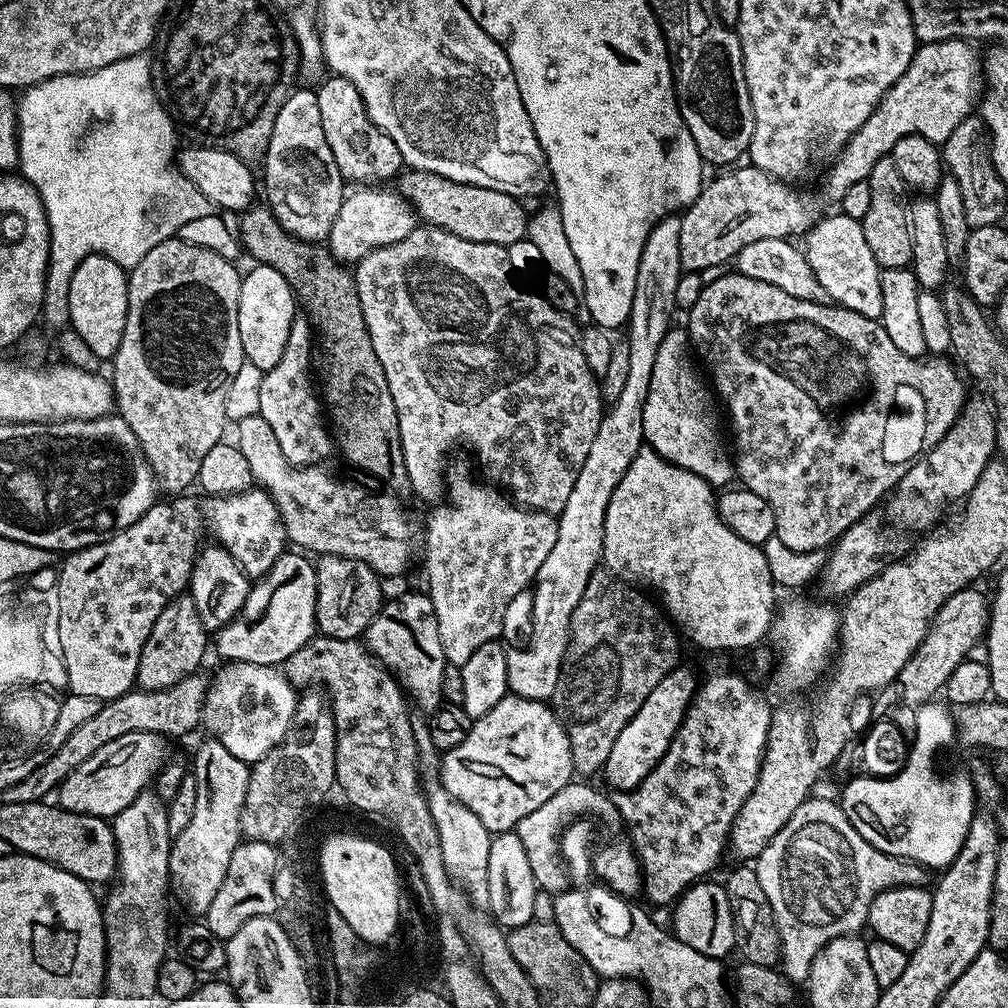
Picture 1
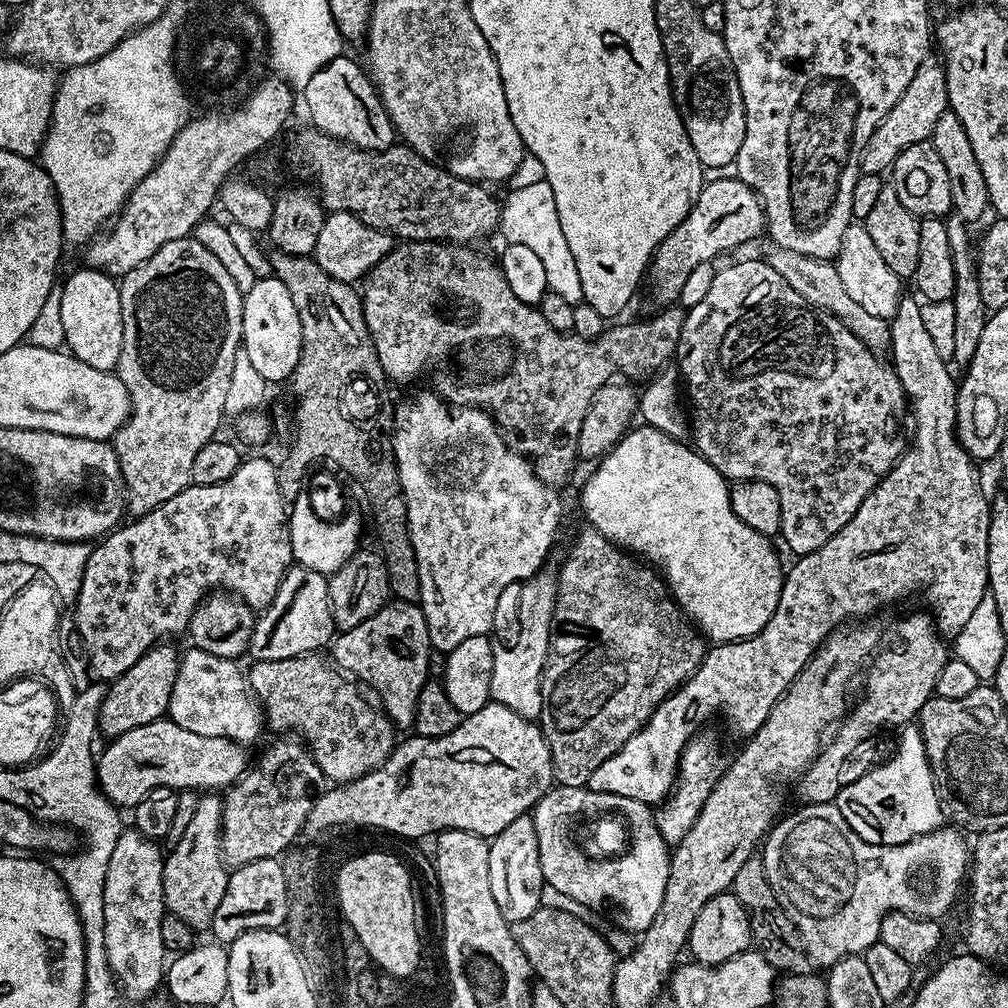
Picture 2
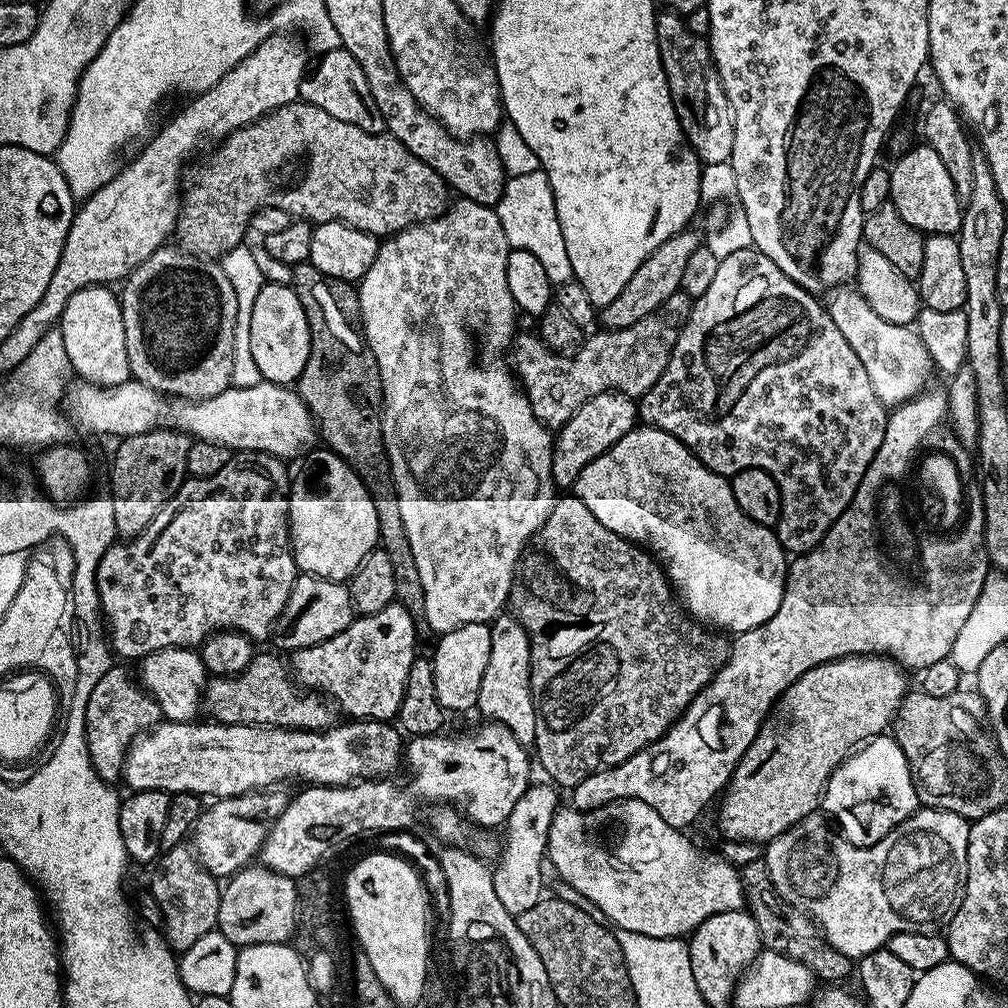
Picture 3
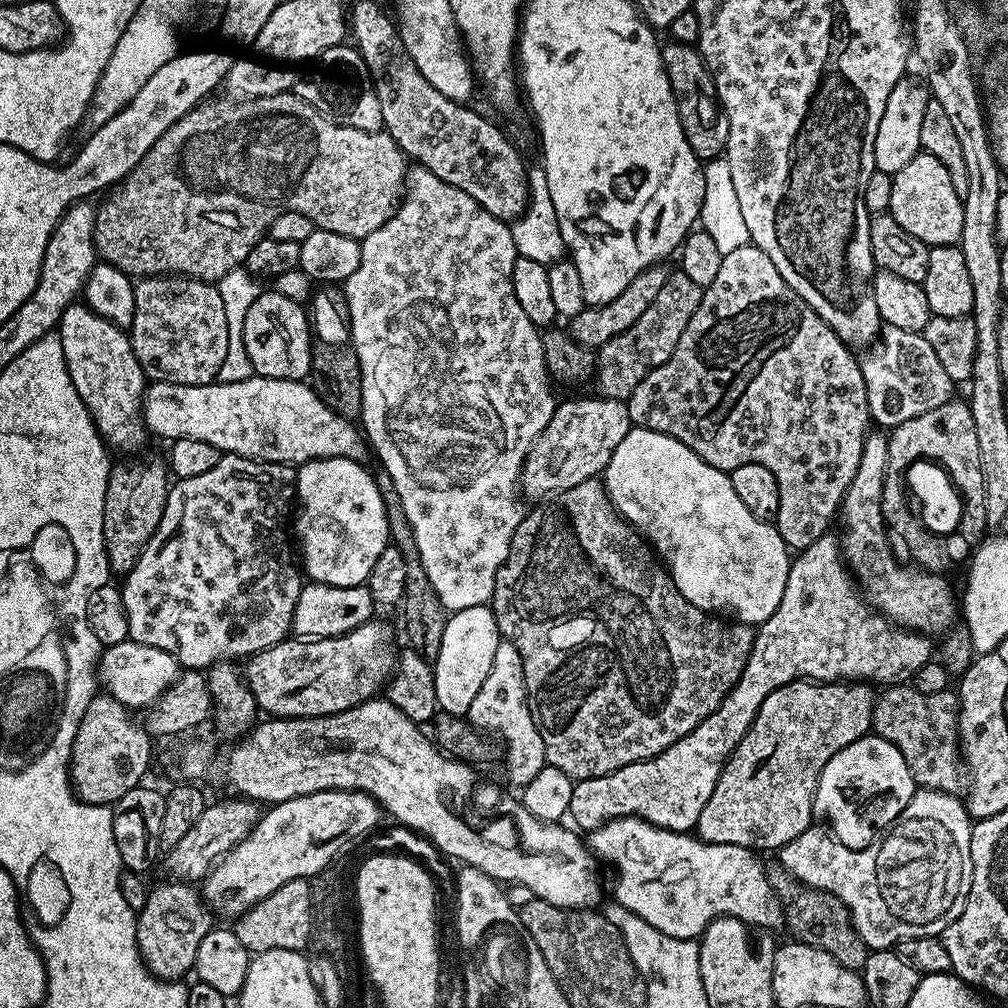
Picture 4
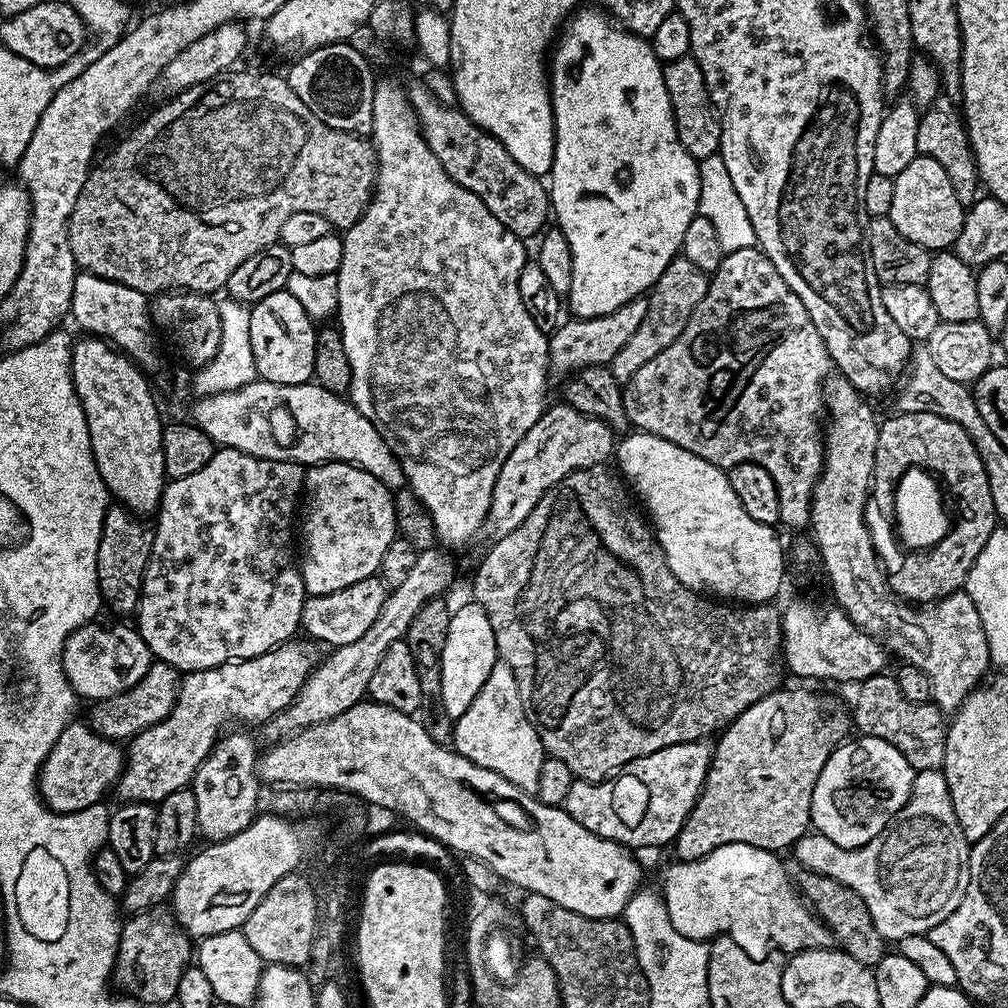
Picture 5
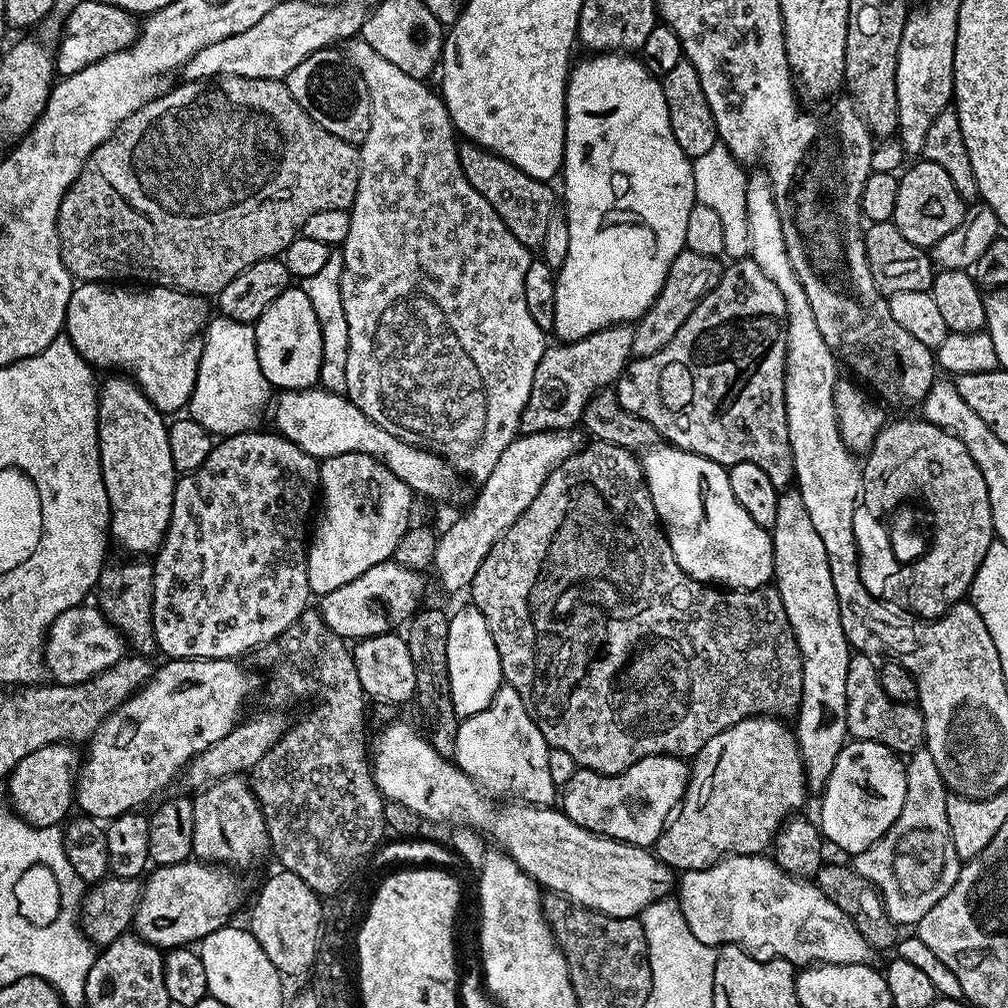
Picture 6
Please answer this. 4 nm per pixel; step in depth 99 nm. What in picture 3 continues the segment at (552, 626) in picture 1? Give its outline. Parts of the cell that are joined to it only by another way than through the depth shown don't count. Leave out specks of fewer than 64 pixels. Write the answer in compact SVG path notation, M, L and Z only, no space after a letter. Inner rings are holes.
M497 618L491 621L490 662L486 662L486 674L482 674L482 686L478 690L476 708L489 721L506 726L518 743L525 746L536 742L536 707L532 701L530 674L530 642L526 630L515 618Z

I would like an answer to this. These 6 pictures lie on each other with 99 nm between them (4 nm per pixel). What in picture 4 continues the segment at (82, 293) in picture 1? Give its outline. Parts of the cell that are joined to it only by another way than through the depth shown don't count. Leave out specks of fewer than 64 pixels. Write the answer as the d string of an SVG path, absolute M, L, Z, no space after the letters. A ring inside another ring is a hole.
M73 302L64 309L58 331L70 382L74 382L74 390L78 390L78 398L82 398L88 408L105 444L109 449L124 452L120 454L139 453L136 451L150 436L142 415L146 377L138 358L134 358L129 333L111 320L94 314L83 302Z

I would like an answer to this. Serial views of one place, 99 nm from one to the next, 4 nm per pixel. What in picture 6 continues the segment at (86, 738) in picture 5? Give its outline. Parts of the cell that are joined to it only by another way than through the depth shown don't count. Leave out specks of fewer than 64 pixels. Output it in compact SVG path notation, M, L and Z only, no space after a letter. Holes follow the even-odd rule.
M71 743L47 744L34 754L26 754L22 762L8 773L6 795L12 811L30 826L54 828L69 819L68 811L73 811L76 799L76 778L82 763L81 753L75 752Z

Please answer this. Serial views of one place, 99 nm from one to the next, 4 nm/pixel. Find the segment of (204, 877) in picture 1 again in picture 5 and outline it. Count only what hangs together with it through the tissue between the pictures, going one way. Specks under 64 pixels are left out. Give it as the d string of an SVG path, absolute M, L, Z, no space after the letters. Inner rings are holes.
M157 906L129 915L123 921L114 980L120 983L125 997L138 1000L144 1006L163 1006L176 999L178 981L193 960L194 944L188 933L177 924L175 915L167 907Z

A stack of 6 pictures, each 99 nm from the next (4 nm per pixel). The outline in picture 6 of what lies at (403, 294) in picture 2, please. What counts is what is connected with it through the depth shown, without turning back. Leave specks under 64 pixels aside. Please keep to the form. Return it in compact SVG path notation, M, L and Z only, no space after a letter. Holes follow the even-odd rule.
M687 250L679 252L674 262L670 262L670 270L666 274L666 282L662 282L658 298L654 298L643 316L635 321L633 357L658 354L658 350L662 350L662 346L666 346L666 342L670 342L670 338L674 338L674 334L682 330L682 322L686 322L686 318L694 314L698 302L702 302L702 298L706 298L706 294L710 294L710 290L718 286L722 271L720 263L714 256L694 254Z

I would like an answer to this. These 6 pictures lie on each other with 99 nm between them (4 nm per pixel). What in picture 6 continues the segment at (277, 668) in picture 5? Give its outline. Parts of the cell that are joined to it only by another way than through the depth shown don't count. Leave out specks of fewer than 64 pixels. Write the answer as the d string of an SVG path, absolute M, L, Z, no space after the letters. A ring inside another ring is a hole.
M235 659L227 660L170 660L157 667L151 679L122 706L104 719L102 726L87 741L88 753L82 756L76 778L75 807L85 817L107 822L127 812L139 809L140 804L156 796L176 775L183 773L196 756L234 730L242 720L240 711L252 692L252 680L246 669Z

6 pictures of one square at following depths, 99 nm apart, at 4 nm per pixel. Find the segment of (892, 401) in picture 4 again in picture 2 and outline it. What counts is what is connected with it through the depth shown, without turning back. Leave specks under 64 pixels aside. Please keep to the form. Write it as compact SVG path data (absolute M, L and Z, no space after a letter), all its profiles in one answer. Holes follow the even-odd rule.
M785 248L772 250L772 253L767 253L766 259L770 266L774 266L774 270L778 270L778 274L782 274L782 278L786 278L790 286L794 286L794 290L798 290L798 294L802 294L802 298L806 298L814 307L825 309L837 316L870 351L877 354L889 351L892 343L888 329L889 321L874 318L874 314L862 310L861 304L854 302L854 298L846 294L846 286L842 286L842 280L838 278L835 263L794 254L794 250Z

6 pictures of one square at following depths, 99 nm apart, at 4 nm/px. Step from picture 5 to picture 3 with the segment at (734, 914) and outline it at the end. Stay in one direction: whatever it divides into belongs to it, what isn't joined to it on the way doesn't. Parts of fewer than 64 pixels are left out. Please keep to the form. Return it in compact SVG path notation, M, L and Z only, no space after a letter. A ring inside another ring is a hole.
M617 800L614 804L607 804L601 808L597 808L594 812L578 812L571 806L560 806L550 822L549 840L547 846L546 860L556 871L555 875L559 879L569 883L583 897L588 898L598 906L599 910L605 914L606 921L609 925L615 926L619 930L630 930L634 934L646 934L650 938L684 938L696 931L696 927L702 922L706 922L706 918L710 918L719 912L738 912L745 907L746 895L744 893L744 883L740 881L740 873L737 865L732 865L730 861L723 860L720 856L707 856L704 852L699 852L690 841L684 837L685 833L681 829L675 828L667 824L658 814L658 810L654 810L646 802L641 800ZM612 820L616 820L616 824L620 827L620 841L613 848L607 848L602 841L596 837L596 831L599 828L608 828L612 824Z

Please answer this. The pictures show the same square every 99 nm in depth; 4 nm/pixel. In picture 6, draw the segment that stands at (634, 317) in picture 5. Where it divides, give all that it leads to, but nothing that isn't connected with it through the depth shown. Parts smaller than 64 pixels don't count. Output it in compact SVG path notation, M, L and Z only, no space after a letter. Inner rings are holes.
M612 324L586 338L553 345L553 348L552 345L545 347L538 370L534 370L534 386L520 419L525 433L575 429L584 419L586 402L590 402L594 393L615 385L616 379L628 367L634 346L634 327L632 324Z

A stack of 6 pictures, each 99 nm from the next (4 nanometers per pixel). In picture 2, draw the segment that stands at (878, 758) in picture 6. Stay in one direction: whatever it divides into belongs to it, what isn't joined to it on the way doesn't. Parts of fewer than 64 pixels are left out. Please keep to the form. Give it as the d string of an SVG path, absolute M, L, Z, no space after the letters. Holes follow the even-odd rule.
M905 726L898 749L900 754L895 756L895 759L878 763L877 768L862 773L857 780L849 779L834 801L838 810L842 810L842 818L846 818L852 829L871 844L905 844L915 836L924 836L927 832L936 831L942 824L940 793L936 779L932 776L932 767L928 764L928 755L920 737L919 727Z

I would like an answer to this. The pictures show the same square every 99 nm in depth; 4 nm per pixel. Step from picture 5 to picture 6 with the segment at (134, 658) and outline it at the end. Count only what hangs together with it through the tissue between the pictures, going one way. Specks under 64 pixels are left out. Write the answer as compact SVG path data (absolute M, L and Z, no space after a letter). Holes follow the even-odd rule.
M85 602L58 614L48 628L42 645L42 659L47 675L57 684L84 684L102 674L102 670L113 668L119 660L125 659L124 637L104 617L99 607L92 605L91 608L90 605Z

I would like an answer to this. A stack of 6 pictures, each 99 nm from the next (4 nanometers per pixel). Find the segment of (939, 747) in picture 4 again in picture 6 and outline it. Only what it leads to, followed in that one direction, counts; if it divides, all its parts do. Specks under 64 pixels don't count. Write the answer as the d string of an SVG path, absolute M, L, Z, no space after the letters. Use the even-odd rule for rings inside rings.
M867 654L853 655L846 674L848 734L853 740L873 740L897 754L911 754L924 742L924 719L916 704L894 702L882 690L877 661Z

